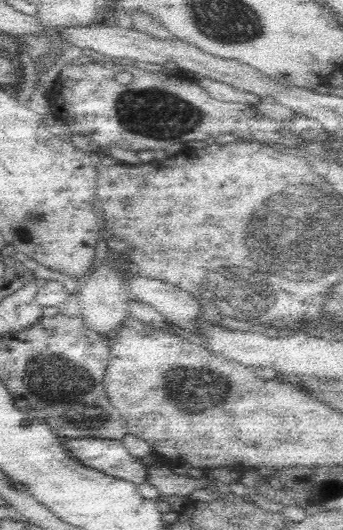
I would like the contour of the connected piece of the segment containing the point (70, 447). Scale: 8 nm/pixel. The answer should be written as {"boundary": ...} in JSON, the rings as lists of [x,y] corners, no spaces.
{"boundary":[[[86,437],[61,439],[60,444],[84,468],[136,485],[146,482],[144,463],[128,453],[121,440]]]}

